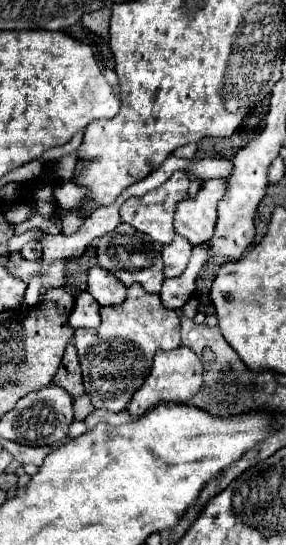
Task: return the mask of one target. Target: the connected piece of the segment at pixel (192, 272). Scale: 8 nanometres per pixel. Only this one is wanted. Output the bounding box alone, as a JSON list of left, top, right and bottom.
[160,245,209,309]

